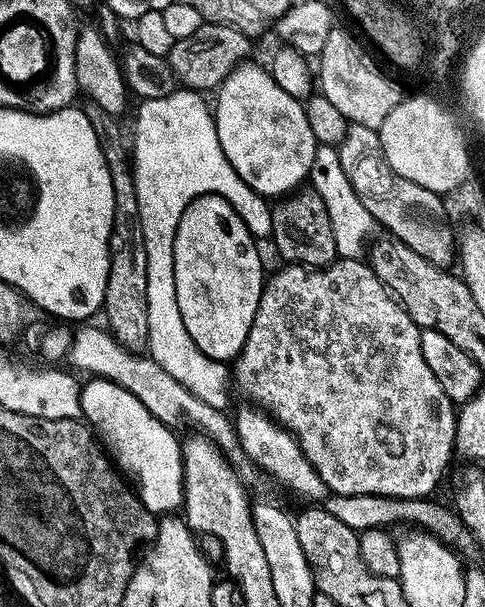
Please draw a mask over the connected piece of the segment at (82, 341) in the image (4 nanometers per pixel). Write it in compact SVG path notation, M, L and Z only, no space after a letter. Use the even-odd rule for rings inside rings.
M83 324L76 327L79 329L72 333L68 361L71 360L75 367L89 372L88 375L112 381L123 389L128 389L155 418L167 427L177 428L183 418L189 418L190 422L198 427L196 428L198 431L208 435L218 445L220 451L227 454L244 485L254 489L253 487L259 488L268 484L268 477L263 475L245 456L239 444L234 423L224 411L217 410L193 396L150 356L128 351L114 339L109 331L93 325Z

